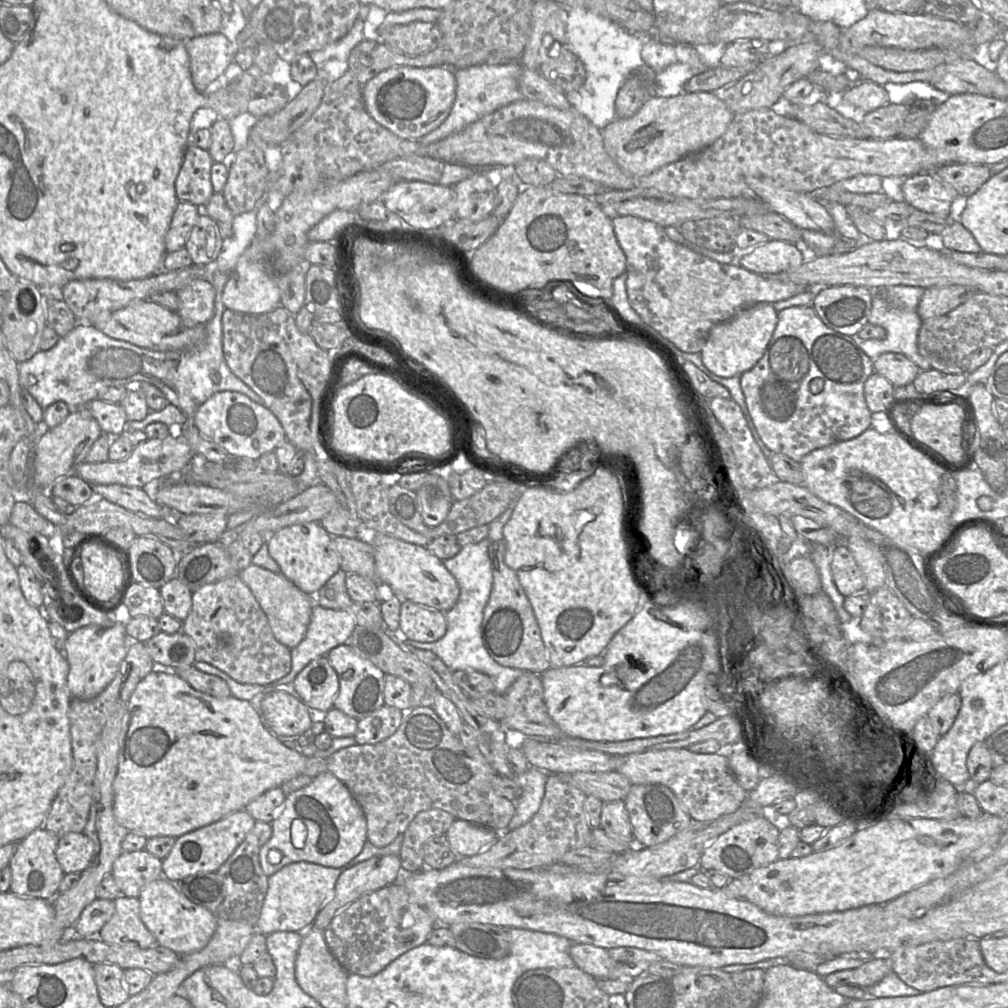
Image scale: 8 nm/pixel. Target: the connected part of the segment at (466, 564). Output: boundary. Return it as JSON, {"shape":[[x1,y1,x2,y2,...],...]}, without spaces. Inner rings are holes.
{"shape":[[485,538,477,543,462,546,455,556,443,561,443,565,454,576,460,589,457,602,445,613,447,630,444,636,436,642,429,643,403,639,402,644,433,652,451,671,476,670,488,675,494,685,494,693,503,696,524,671,500,665,489,655,483,644,481,624,493,583,492,566,488,555,490,542]]}

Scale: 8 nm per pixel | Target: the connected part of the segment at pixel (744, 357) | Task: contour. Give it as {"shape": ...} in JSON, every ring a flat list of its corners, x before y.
{"shape":[[760,303,737,312,727,321,710,330,700,352,703,364,722,378,740,376,750,370,763,356,777,325,778,312,771,303]]}

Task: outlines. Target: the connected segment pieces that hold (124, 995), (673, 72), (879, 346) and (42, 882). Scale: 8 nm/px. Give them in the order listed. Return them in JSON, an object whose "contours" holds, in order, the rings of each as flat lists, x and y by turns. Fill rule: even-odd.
{"contours":[[[113,963,94,965,94,977,101,1003,106,1007,116,1007,130,997,124,983,124,970]],[[671,64,657,72,657,97,674,97,685,93,684,86,693,76,702,72,701,68,691,68,687,64]],[[905,285,889,286,885,289,874,291,887,291,889,295,896,295,898,298,897,305,890,305,884,300,884,292,874,292,872,299,872,308,870,311,868,323,880,326,886,330,886,337,882,340,868,339,864,340,858,336,853,337,855,342,864,351,864,353,872,360,875,360,883,353,893,352,905,355,913,361,921,371,930,370,930,363,920,355,918,351,918,333,922,325,922,319,917,313,919,301,925,291,925,288,912,287]],[[41,827,17,843,17,850,9,864,12,873,10,891,13,894,44,900,52,900,58,894,65,875,55,853,59,839,54,833]]]}

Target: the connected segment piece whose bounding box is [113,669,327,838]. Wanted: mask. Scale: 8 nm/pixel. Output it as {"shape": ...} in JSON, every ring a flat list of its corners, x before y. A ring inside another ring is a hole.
{"shape":[[155,669,147,674,135,687,128,711,129,728,119,750,113,782,113,814,128,832,146,838,180,837,244,810,251,800,292,778,299,775,314,778,327,770,325,759,304,756,270,735,249,701,232,695,216,698,199,692,176,672]]}

